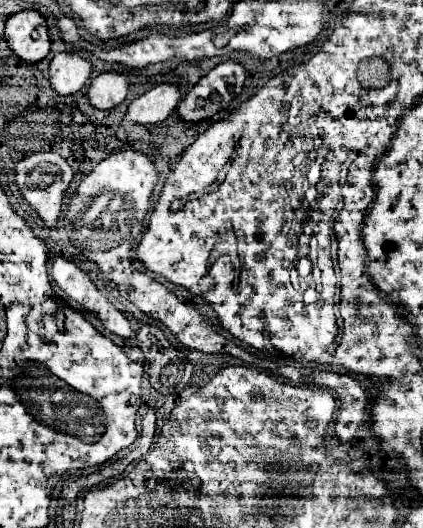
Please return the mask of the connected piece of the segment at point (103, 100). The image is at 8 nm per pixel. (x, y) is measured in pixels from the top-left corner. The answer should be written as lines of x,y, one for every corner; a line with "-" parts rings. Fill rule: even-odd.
104,71
96,79
92,79
88,97
96,109
112,109
126,99
128,87
130,87
130,81
124,73

